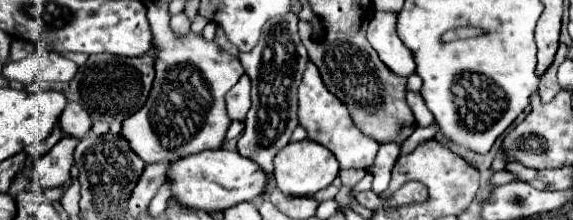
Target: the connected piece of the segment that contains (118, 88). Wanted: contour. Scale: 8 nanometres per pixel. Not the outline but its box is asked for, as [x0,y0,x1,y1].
[47,53,153,121]

